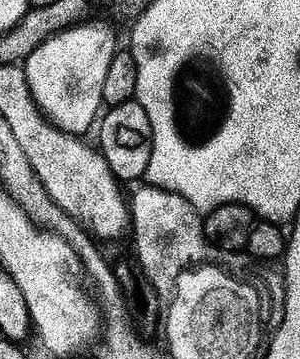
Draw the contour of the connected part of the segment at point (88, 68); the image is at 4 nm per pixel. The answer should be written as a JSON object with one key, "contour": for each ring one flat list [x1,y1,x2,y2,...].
{"contour":[[92,21,76,23,48,37,23,62,25,78,29,80,35,103,65,133,85,135,97,112,103,109,103,79,119,48,116,31,101,21]]}

